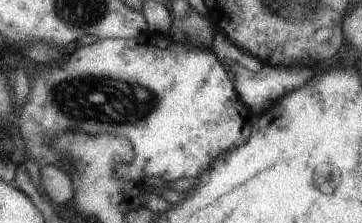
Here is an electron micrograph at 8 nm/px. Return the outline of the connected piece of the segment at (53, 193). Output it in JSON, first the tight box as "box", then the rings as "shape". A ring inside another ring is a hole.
{"box":[39,165,73,205],"shape":[[[43,165],[39,169],[39,187],[43,195],[49,197],[54,205],[69,203],[73,197],[73,185],[65,172],[55,165]]]}

